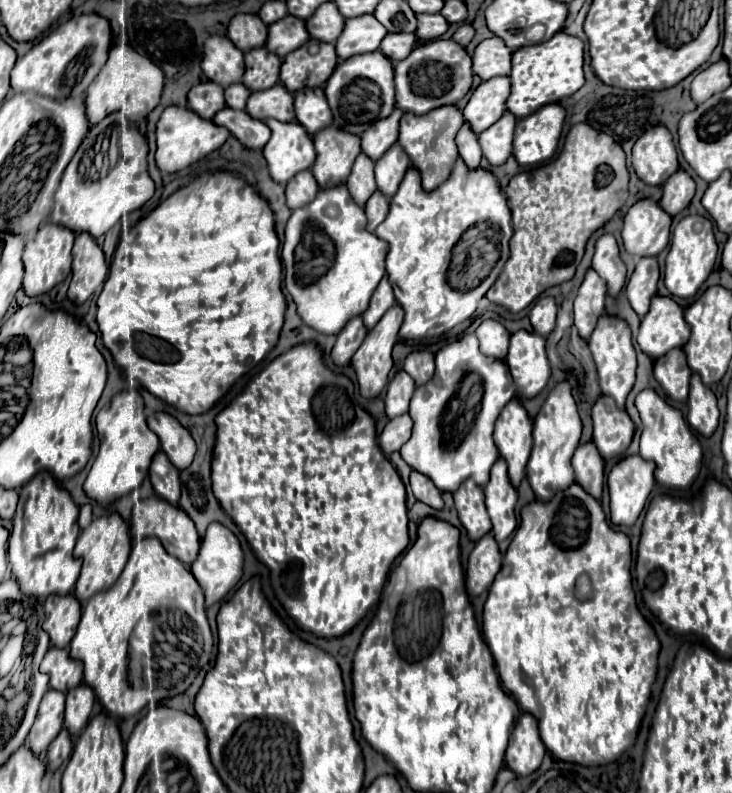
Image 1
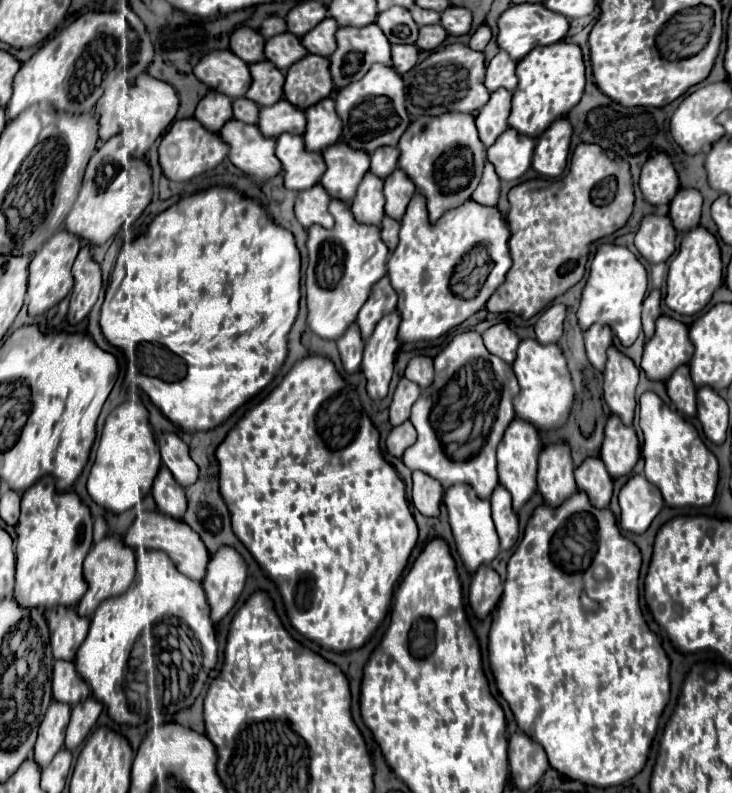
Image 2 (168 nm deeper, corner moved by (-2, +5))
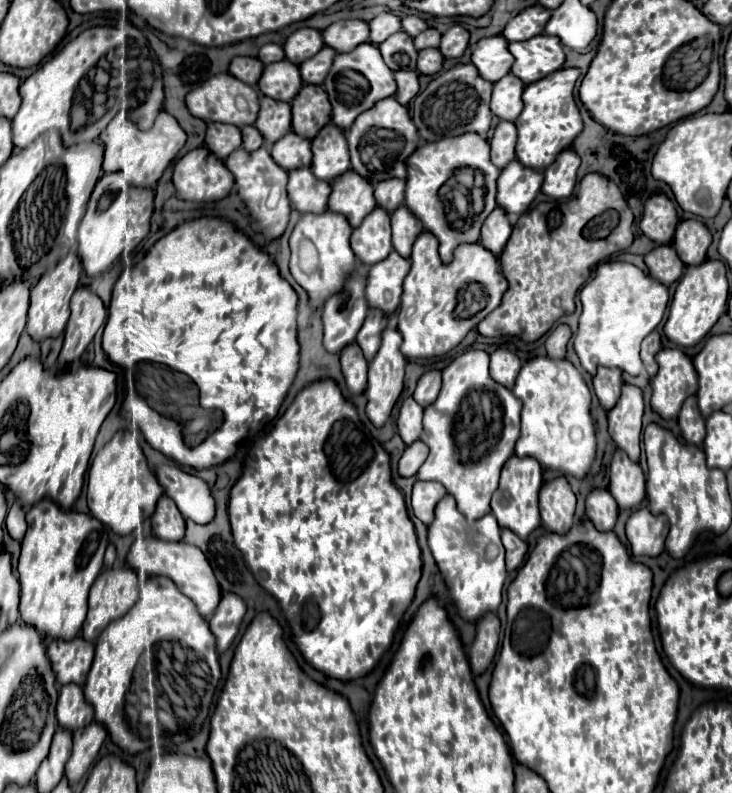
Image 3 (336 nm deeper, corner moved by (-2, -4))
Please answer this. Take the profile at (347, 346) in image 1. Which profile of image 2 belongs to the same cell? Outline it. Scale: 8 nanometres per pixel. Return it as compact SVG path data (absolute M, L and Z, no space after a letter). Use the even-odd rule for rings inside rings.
M352 324L344 336L338 338L338 350L340 350L340 358L342 364L346 368L348 374L354 374L360 370L362 364L362 352L364 352L364 340L360 336L360 328L356 324Z

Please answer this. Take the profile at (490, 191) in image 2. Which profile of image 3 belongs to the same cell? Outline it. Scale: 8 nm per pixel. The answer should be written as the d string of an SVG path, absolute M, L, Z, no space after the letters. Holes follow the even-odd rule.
M496 205L492 213L486 217L486 221L482 223L482 229L480 229L482 245L490 249L494 255L500 255L510 237L510 231L512 231L512 225L508 221L504 207Z

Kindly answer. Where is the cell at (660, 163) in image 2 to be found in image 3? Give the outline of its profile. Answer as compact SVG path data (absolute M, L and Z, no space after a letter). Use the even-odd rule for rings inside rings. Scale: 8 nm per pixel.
M664 193L652 195L642 213L640 229L644 235L648 235L654 243L670 243L674 229L678 225L678 215L674 209L672 199L668 199Z

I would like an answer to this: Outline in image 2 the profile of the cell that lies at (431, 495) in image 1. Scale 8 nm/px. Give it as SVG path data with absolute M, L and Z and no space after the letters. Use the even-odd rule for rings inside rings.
M420 470L412 474L412 480L414 480L414 492L412 492L414 508L420 510L424 516L438 516L442 494L444 494L444 488L440 486L440 482Z

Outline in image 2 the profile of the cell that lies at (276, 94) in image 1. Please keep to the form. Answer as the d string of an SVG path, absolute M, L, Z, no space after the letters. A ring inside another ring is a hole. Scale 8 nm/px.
M282 98L280 102L260 110L258 128L272 140L276 140L276 136L282 136L284 132L302 136L306 128L306 116L302 110L294 108L286 98Z

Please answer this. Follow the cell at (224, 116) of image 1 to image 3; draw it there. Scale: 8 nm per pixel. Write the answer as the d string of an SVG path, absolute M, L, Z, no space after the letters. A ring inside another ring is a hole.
M242 147L234 149L226 161L228 169L232 171L238 187L238 195L250 209L250 215L256 219L256 229L262 231L268 239L280 237L288 225L288 215L290 215L290 201L286 193L286 179L288 171L282 169L268 153L268 149L260 147L256 151L246 151Z

